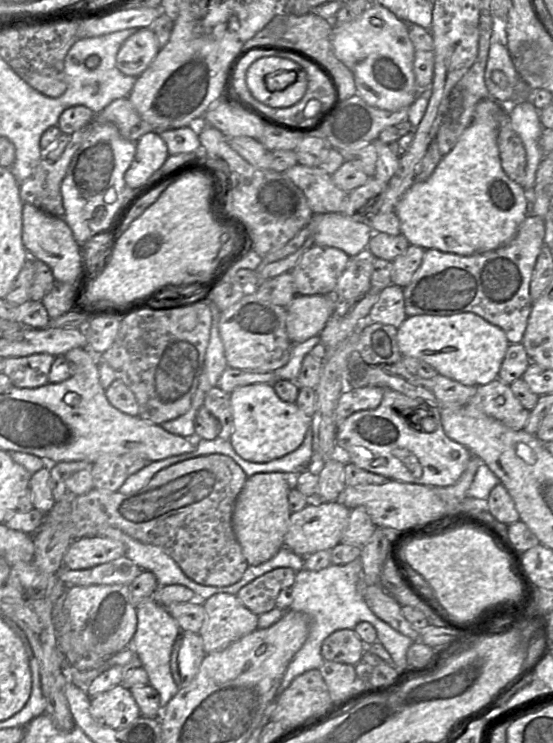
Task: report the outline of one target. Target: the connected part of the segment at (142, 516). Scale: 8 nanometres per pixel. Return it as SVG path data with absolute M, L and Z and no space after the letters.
M210 454L164 468L142 489L127 495L94 488L86 494L73 497L68 514L68 534L71 541L75 541L100 536L101 531L110 527L117 528L133 539L164 549L185 575L196 583L214 587L230 586L238 582L249 567L232 528L234 504L247 478L241 467L229 456Z

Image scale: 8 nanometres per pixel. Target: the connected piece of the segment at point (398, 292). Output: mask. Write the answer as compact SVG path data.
M390 284L382 289L368 315L368 322L392 325L398 328L407 318L403 288Z

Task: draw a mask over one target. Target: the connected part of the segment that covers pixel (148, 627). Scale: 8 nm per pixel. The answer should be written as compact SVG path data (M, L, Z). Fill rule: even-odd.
M148 598L139 604L136 614L137 628L132 638L131 647L148 674L149 684L159 693L160 706L164 709L179 690L172 676L170 659L174 643L180 636L181 630L177 621L168 613L167 608L153 598Z

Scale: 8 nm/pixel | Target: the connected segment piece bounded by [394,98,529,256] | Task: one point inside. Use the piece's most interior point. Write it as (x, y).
(468, 206)

